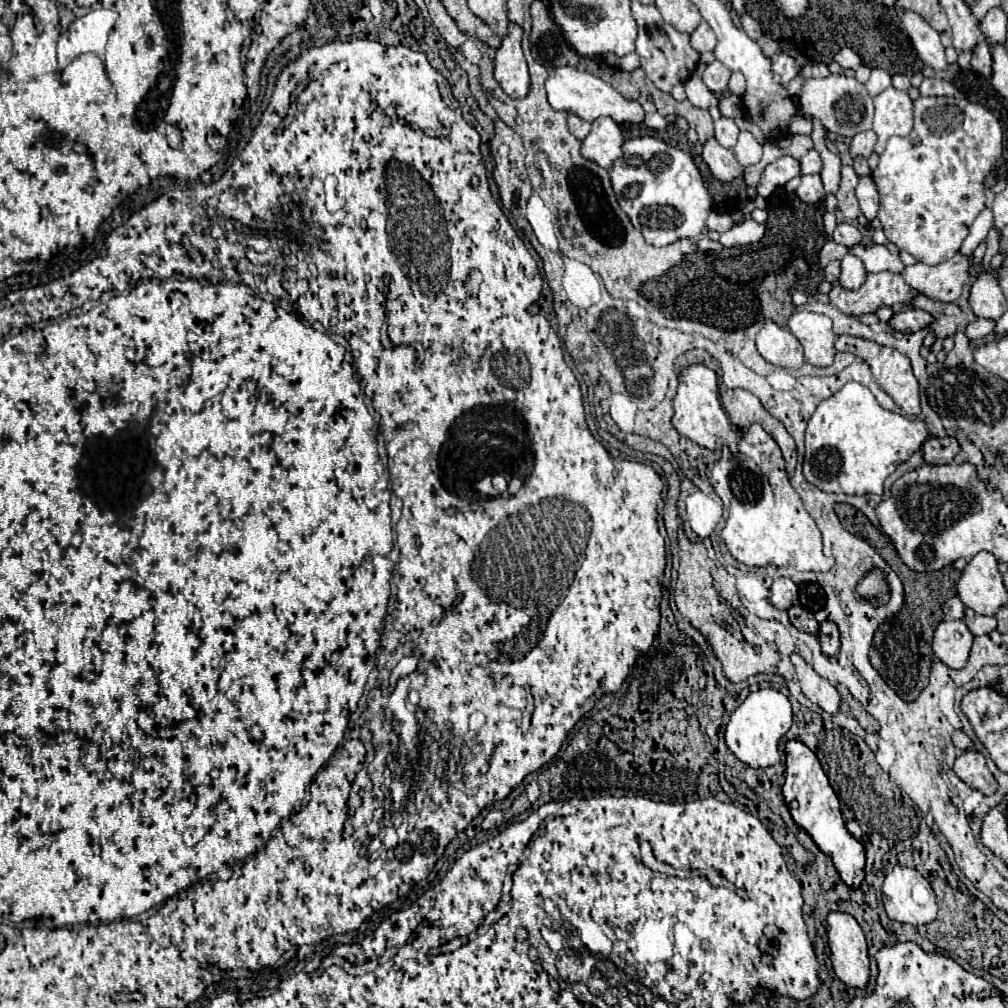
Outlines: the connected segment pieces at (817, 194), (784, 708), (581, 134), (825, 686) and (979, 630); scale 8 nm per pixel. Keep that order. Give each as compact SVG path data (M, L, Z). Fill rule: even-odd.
M818 174L814 176L802 176L802 182L796 190L796 196L802 200L802 202L808 202L808 204L816 204L816 202L822 202L824 200L824 188L822 188L822 180Z
M772 688L752 692L730 716L730 722L724 732L726 746L734 752L738 760L748 764L750 768L768 768L776 762L780 762L778 744L782 736L792 726L792 708L788 698L782 692L776 692Z
M568 114L568 130L578 138L578 140L584 140L590 132L590 122L586 120L580 120L576 114Z
M792 654L792 664L796 668L804 696L810 702L818 704L824 712L836 714L838 706L840 706L840 694L836 692L836 688L826 678L818 676L814 672L814 668L810 664L806 664L806 660L800 658L798 654Z
M966 608L966 612L964 612L964 622L966 622L968 630L974 636L988 634L988 632L992 632L996 628L996 618L994 616L980 616L980 614L976 614L970 608Z

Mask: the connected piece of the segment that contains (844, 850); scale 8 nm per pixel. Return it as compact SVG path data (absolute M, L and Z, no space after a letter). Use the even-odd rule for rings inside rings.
M788 740L786 742L786 772L784 772L784 776L786 776L786 782L782 786L782 794L784 794L786 806L788 806L794 822L812 836L816 846L826 856L832 858L842 882L848 888L854 888L854 890L860 888L860 882L864 880L866 852L864 852L864 846L848 834L844 820L842 820L840 802L838 802L816 754L810 748L806 748L802 742Z

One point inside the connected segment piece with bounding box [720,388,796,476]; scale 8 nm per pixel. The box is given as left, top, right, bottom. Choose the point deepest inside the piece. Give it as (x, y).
(743, 408)

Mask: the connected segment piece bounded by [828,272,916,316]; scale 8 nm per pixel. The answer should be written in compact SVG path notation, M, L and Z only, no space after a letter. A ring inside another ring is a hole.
M880 272L880 274L868 274L864 288L856 292L844 290L840 284L832 284L828 296L830 296L830 304L836 306L840 312L858 316L866 312L876 312L880 306L904 304L912 296L916 296L916 292L908 288L902 274Z

